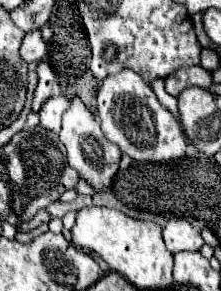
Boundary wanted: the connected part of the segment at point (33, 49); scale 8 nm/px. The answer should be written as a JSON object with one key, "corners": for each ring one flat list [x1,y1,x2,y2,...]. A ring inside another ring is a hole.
{"corners":[[26,33,22,47,20,47,20,57,24,63,34,63,40,61,46,53,46,43,40,33]]}

